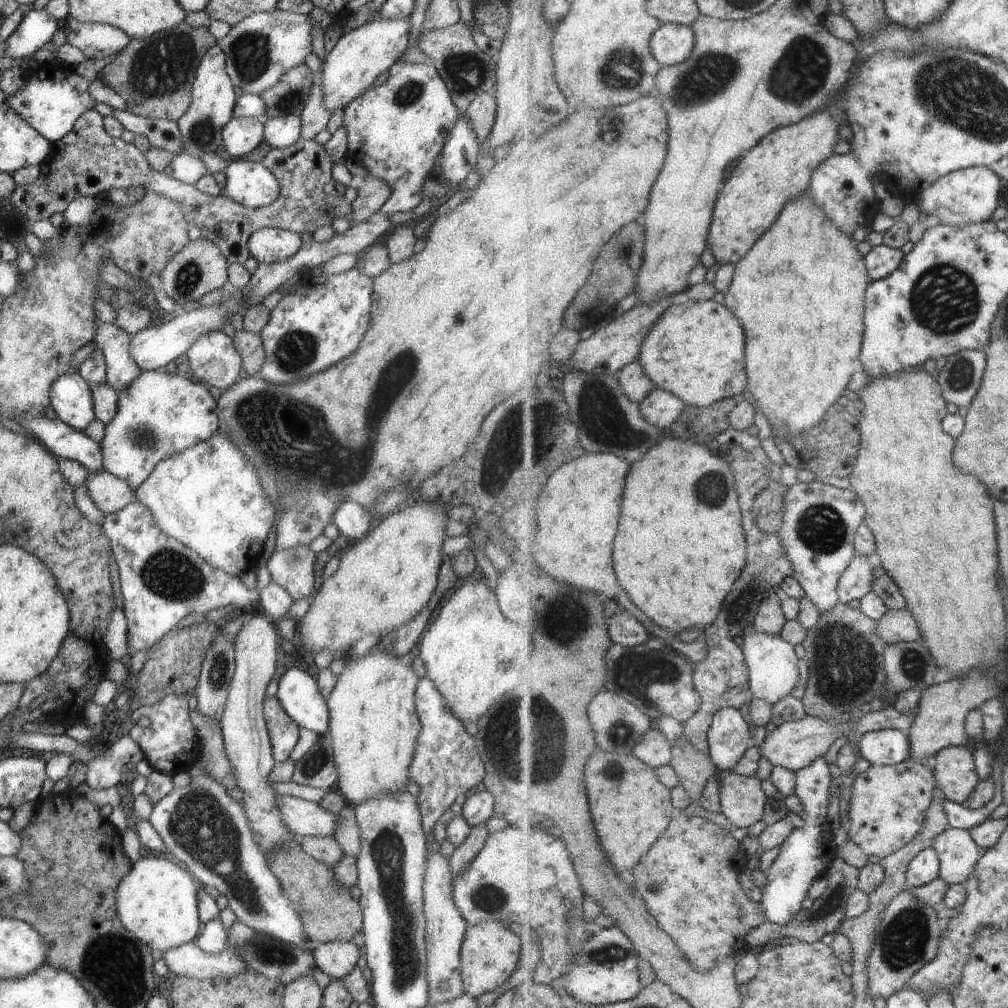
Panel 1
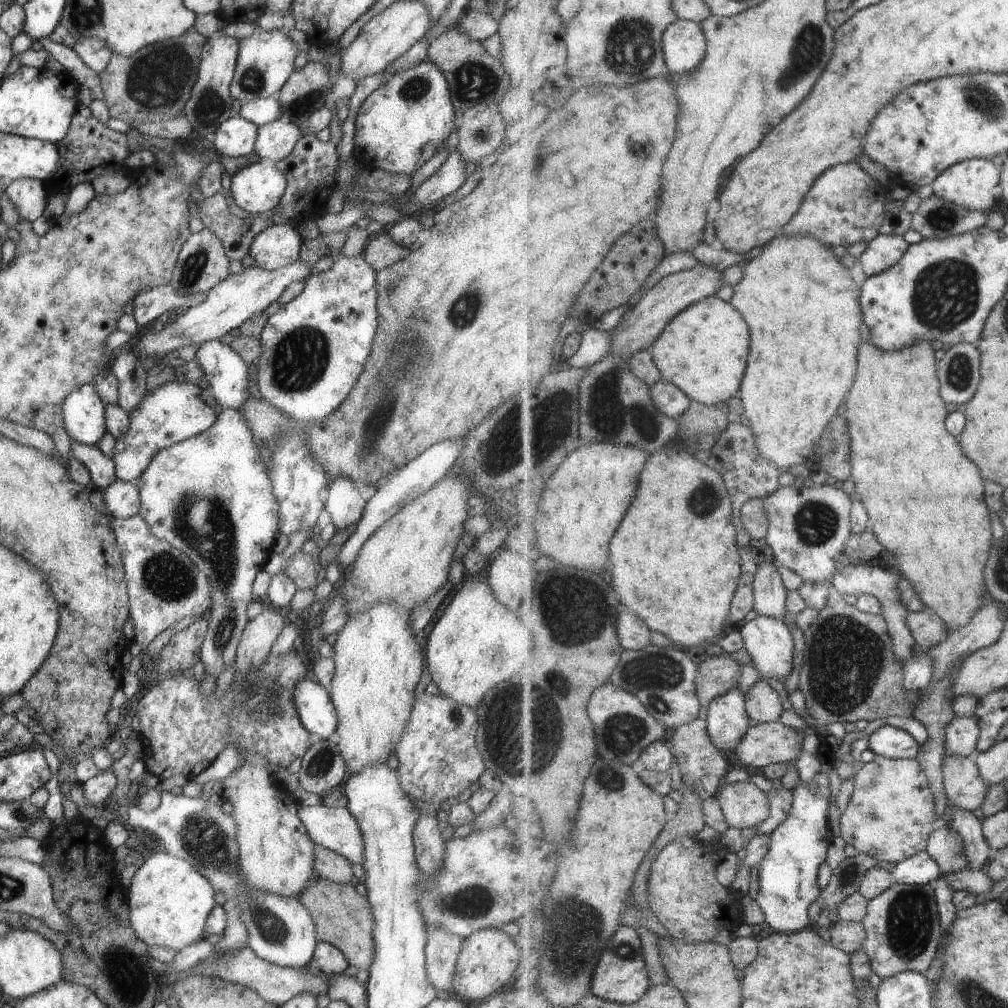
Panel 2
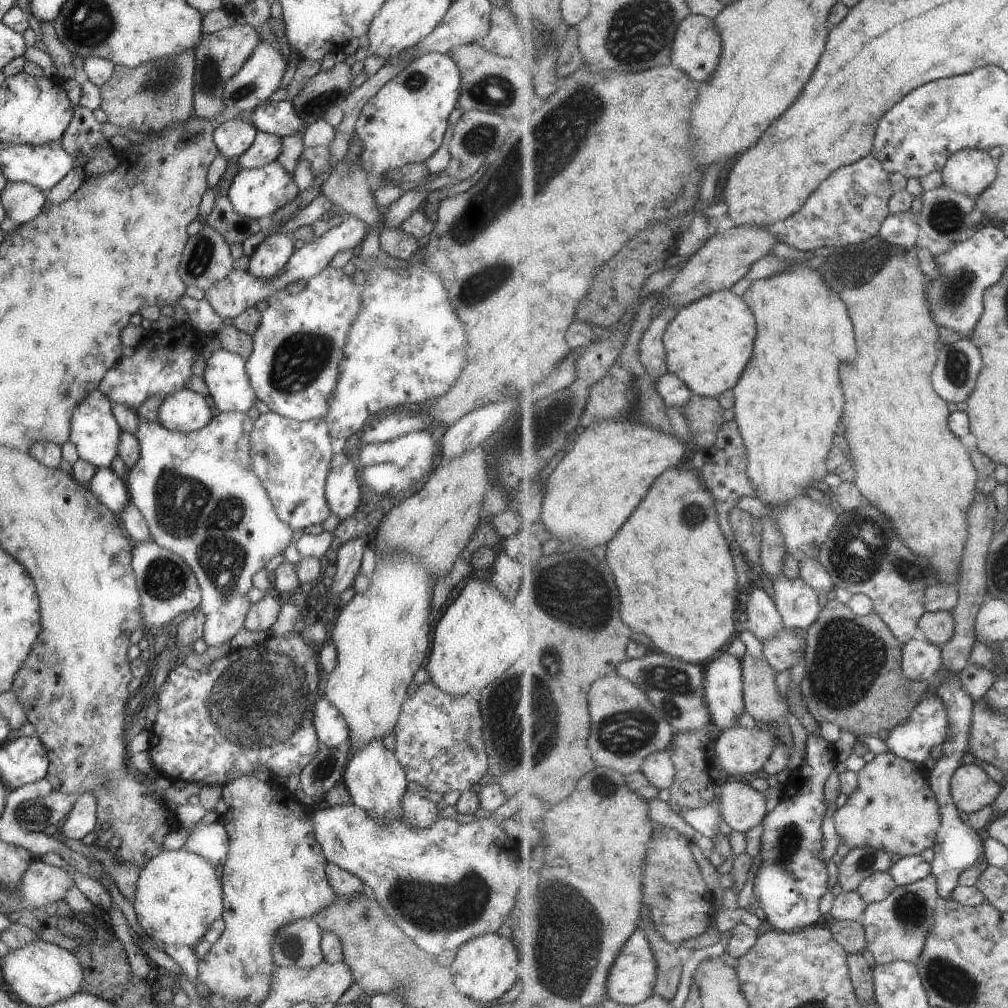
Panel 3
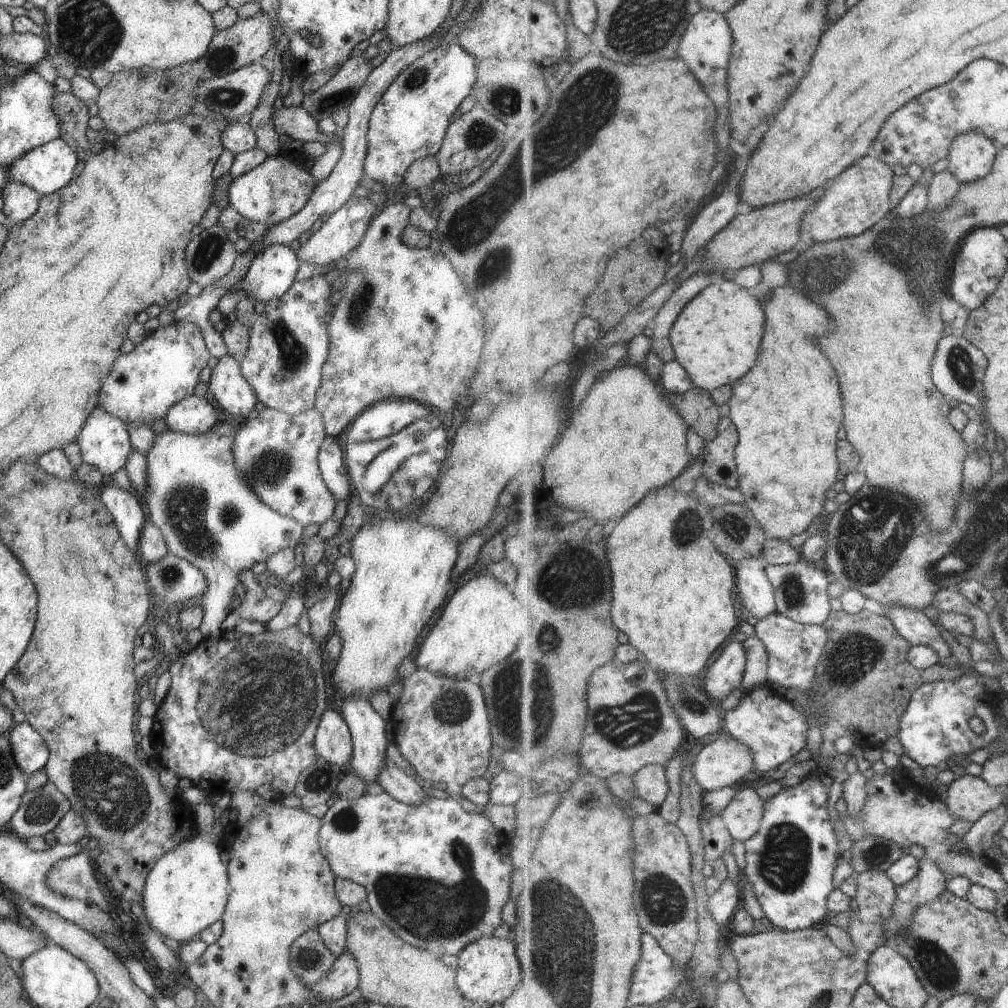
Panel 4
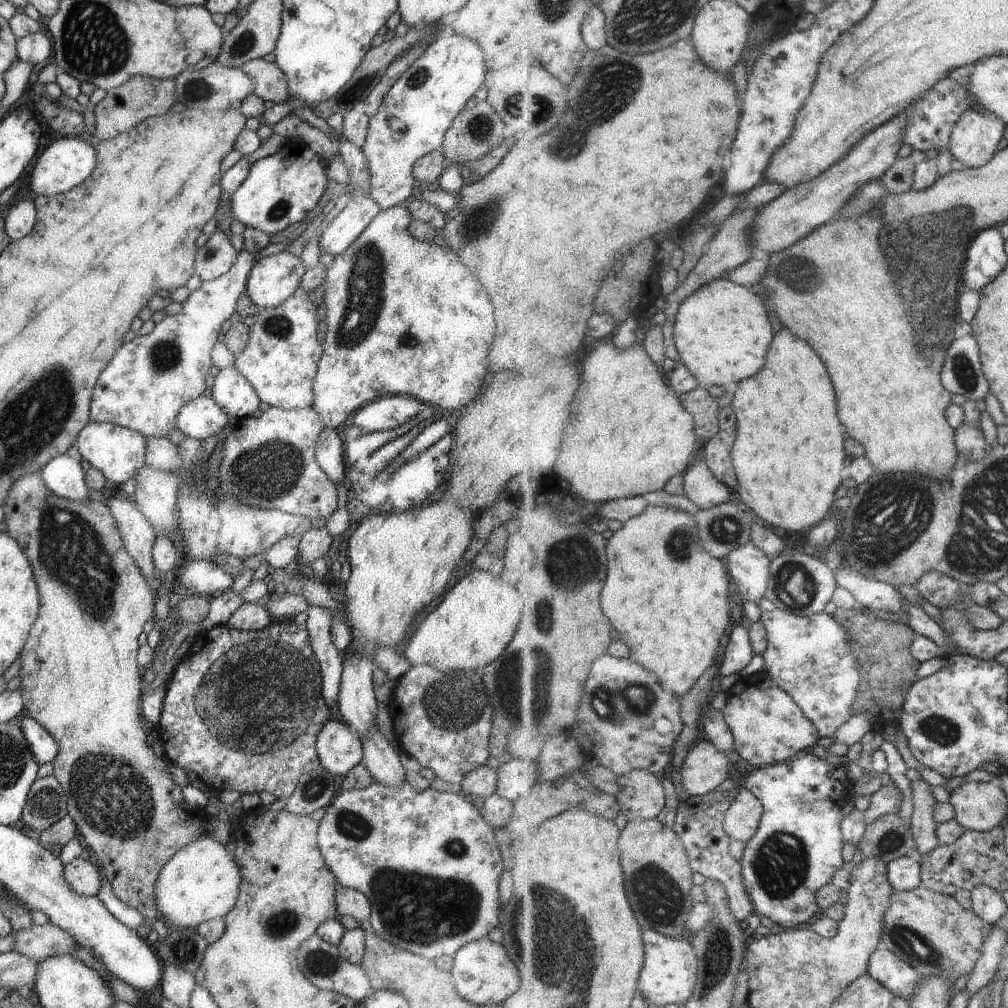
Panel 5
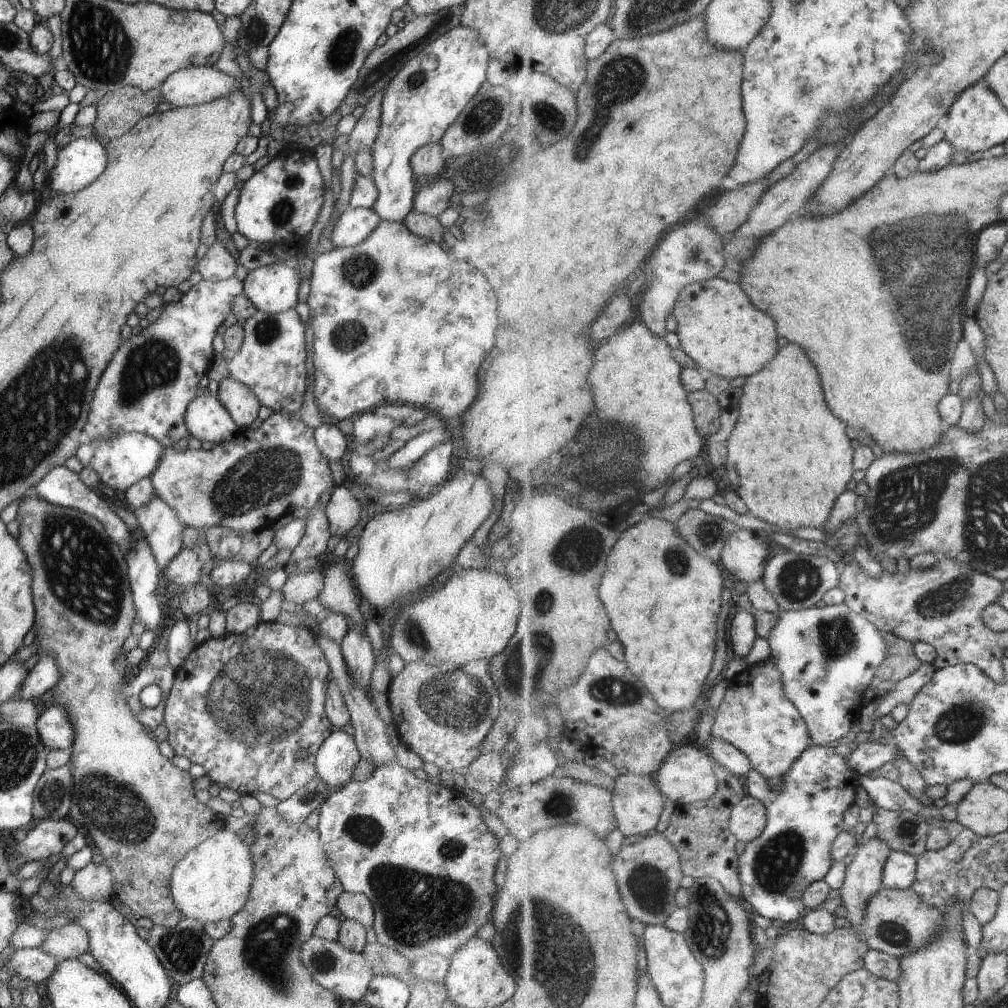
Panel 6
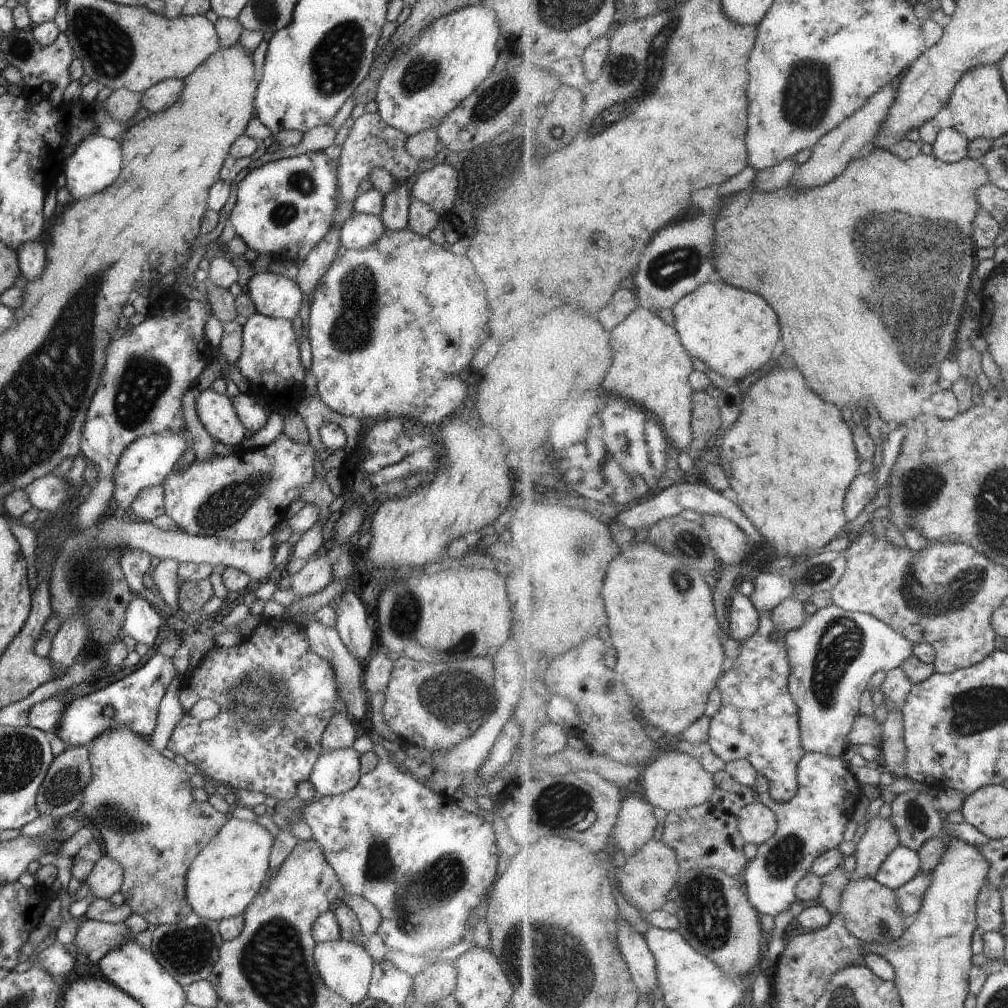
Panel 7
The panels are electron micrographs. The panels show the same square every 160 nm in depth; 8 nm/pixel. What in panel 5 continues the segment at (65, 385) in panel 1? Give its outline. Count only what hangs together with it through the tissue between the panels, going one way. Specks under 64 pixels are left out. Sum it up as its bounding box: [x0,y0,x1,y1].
[75,422,146,484]

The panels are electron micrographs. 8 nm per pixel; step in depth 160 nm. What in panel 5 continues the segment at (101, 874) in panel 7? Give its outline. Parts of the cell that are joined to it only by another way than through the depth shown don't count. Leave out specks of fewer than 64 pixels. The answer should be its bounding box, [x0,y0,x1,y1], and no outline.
[63,858,101,895]

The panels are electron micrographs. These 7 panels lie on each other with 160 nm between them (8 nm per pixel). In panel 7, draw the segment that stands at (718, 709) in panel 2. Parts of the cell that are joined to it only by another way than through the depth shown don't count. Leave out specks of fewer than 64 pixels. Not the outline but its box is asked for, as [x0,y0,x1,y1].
[726,592,761,643]

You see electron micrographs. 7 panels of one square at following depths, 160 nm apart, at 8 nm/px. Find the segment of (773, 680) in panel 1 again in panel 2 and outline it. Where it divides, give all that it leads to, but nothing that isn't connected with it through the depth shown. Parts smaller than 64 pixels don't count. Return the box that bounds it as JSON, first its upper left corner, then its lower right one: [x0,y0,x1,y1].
[738,616,795,680]

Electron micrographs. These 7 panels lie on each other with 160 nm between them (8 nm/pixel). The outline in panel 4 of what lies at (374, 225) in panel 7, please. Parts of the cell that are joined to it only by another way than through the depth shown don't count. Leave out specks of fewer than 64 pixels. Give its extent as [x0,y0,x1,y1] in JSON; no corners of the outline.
[296,196,380,268]

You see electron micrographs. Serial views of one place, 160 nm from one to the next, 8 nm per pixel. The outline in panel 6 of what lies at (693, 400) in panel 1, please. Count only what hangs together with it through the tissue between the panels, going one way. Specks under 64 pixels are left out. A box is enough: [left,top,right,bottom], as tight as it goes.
[673,277,780,380]

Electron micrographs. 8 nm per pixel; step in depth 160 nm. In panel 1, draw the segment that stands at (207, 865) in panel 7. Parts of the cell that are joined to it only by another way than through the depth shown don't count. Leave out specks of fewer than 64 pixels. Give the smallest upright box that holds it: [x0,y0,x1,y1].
[115,858,202,950]

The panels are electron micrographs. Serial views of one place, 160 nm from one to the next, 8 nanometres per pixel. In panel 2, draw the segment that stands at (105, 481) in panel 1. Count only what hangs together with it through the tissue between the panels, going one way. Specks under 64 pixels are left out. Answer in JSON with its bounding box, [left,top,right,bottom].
[101,479,138,518]

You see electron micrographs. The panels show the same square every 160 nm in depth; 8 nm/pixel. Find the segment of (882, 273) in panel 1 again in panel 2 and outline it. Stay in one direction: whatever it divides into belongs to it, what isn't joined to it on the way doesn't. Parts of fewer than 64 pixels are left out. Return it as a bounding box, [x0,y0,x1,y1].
[859,234,910,277]

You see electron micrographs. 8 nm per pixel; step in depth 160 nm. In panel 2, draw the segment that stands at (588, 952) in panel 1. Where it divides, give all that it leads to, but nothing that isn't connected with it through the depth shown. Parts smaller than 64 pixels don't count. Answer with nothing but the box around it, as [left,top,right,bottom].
[589,926,652,1004]

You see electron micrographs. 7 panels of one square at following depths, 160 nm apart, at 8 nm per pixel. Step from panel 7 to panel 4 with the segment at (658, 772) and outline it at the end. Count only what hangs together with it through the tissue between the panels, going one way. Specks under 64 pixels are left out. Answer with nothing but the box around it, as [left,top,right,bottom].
[694,732,755,795]

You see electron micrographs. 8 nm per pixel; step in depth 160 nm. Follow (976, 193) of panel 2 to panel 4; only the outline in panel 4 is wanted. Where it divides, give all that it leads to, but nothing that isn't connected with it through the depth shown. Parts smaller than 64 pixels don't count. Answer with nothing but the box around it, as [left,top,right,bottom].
[947,130,997,182]

